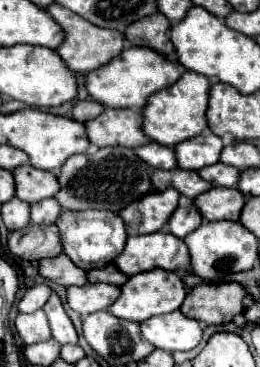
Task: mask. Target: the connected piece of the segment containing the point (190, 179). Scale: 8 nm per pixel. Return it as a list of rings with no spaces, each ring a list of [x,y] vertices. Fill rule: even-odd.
[[[154,170],[152,172],[152,186],[154,190],[166,190],[166,188],[176,188],[180,194],[184,194],[186,198],[196,198],[202,192],[208,192],[208,188],[212,188],[212,184],[204,182],[198,172],[194,170]]]

